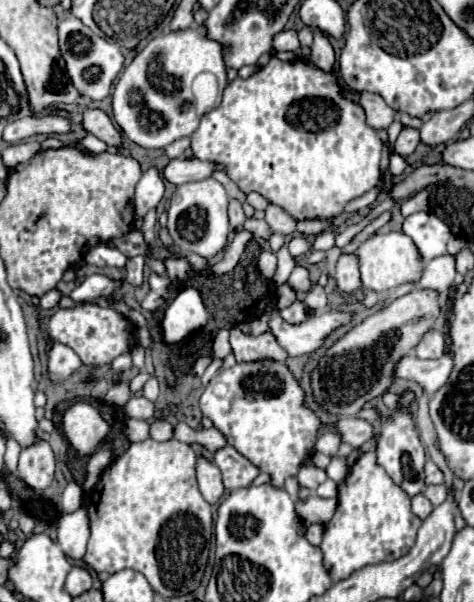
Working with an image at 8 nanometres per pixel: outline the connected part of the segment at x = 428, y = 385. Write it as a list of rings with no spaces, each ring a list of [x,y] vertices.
[[[444,354],[436,360],[420,360],[414,356],[404,356],[394,366],[394,378],[408,378],[418,382],[428,394],[434,394],[452,372],[452,358]]]

